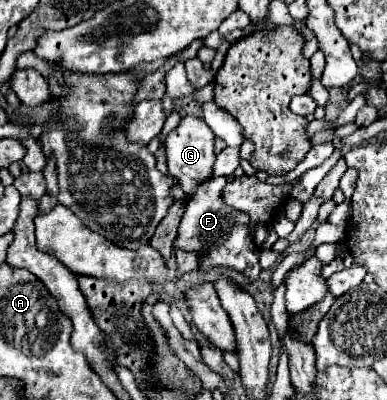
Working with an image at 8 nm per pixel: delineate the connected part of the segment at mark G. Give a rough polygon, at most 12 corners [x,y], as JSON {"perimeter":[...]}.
{"perimeter":[[184,116],[166,138],[168,172],[186,194],[212,176],[214,132]]}

